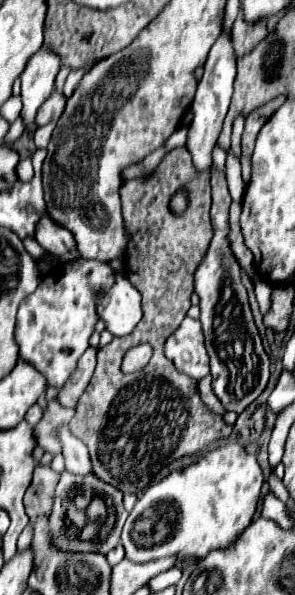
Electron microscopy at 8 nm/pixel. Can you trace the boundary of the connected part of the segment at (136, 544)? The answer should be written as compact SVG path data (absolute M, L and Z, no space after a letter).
M231 442L207 452L183 470L171 472L161 482L151 484L131 510L123 532L125 556L143 564L155 558L177 554L177 558L203 558L215 548L231 546L235 536L251 522L263 484L261 468L253 454Z

